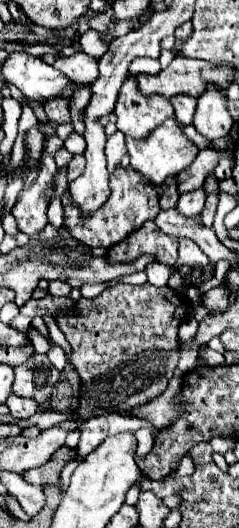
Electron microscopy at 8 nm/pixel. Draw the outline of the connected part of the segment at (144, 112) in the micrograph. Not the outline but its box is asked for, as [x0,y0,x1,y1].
[113,75,175,139]

